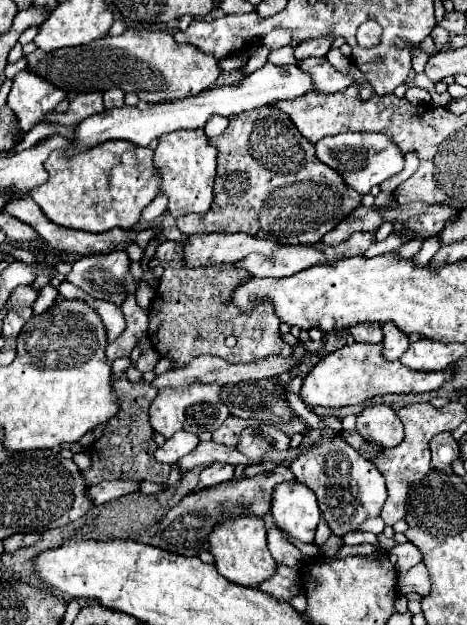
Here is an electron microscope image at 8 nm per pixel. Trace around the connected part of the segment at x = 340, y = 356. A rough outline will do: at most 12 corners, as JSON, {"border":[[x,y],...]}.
{"border":[[381,343],[323,357],[299,395],[309,407],[347,407],[385,393],[425,393],[451,369],[411,371]]}

